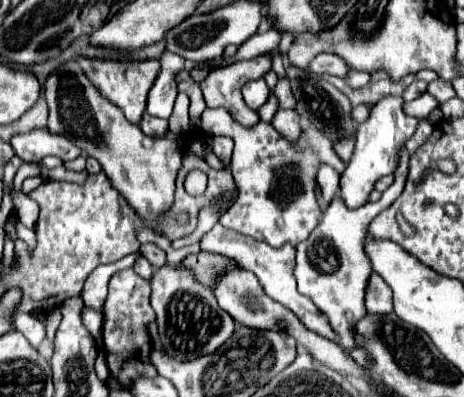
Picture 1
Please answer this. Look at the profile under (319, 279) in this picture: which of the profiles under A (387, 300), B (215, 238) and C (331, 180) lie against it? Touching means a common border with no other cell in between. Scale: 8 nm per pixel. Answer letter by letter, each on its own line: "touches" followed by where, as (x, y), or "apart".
A: touches (365, 293)
B: touches (310, 298)
C: touches (330, 202)

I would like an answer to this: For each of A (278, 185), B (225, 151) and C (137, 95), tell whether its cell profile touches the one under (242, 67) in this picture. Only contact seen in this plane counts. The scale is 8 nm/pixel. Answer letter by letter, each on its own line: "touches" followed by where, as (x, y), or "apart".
A: touches (232, 116)
B: apart
C: apart

